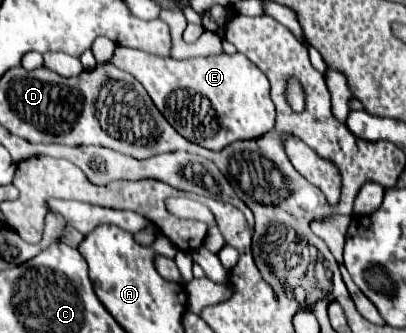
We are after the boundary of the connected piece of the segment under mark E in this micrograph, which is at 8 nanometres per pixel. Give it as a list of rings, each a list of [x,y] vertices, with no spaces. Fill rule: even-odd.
[[[116,47],[110,63],[134,75],[144,85],[166,121],[172,123],[182,137],[196,145],[220,151],[238,139],[254,139],[274,127],[276,113],[270,99],[270,81],[242,53],[220,53],[178,61],[156,57],[138,49]]]

